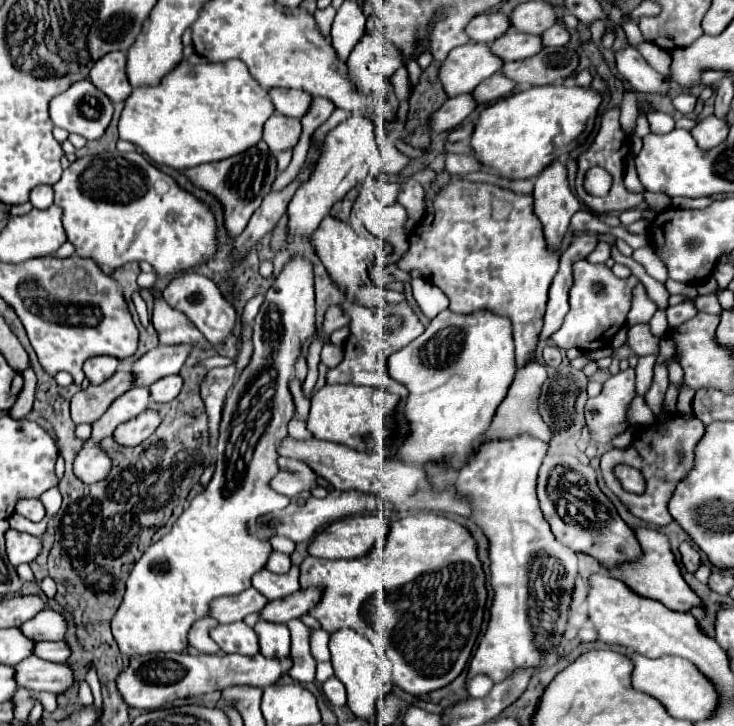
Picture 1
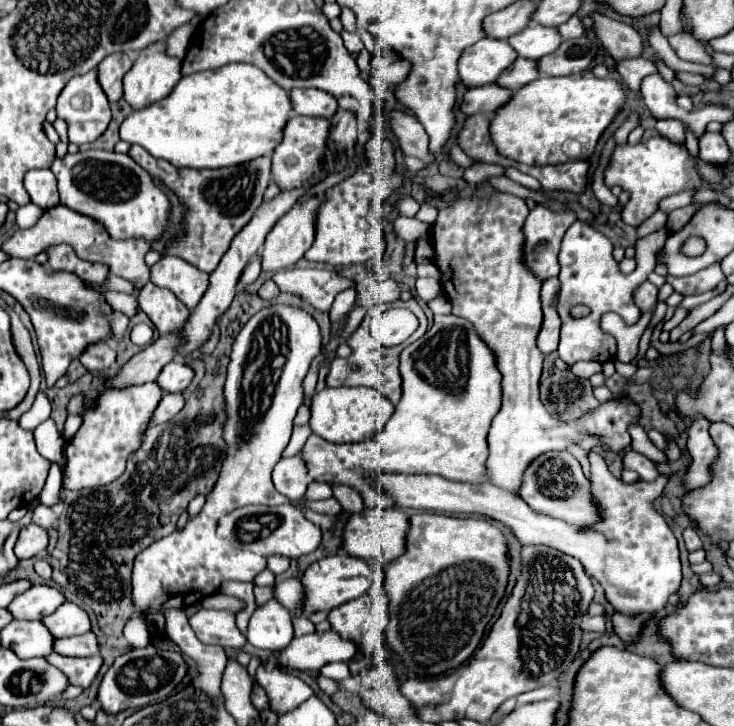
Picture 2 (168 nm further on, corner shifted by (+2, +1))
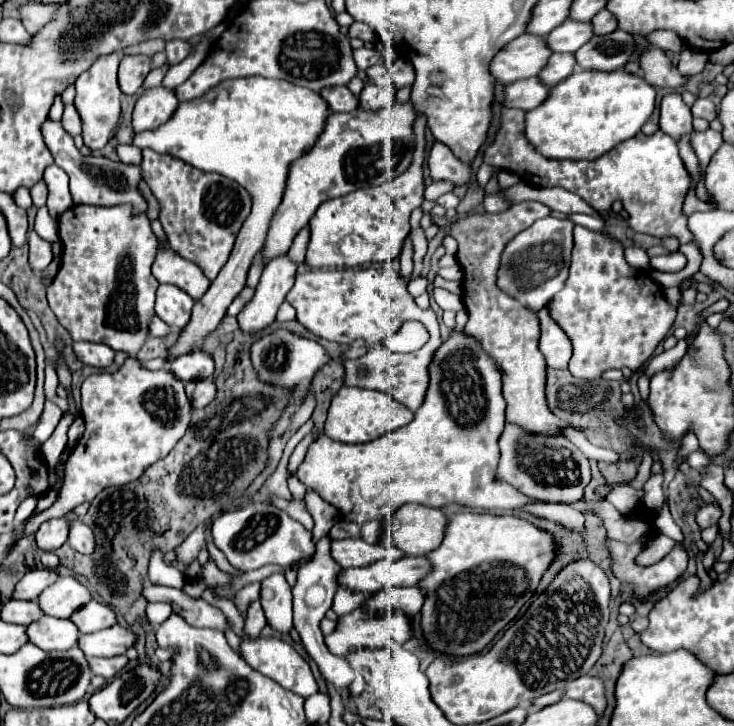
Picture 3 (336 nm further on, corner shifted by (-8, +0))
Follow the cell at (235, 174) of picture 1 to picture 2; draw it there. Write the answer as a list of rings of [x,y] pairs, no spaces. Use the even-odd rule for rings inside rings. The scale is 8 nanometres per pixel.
[[[132,145],[128,155],[136,163],[140,163],[142,169],[146,169],[152,177],[158,177],[172,193],[176,193],[180,203],[186,207],[182,233],[166,243],[164,255],[178,255],[200,271],[212,273],[220,263],[222,255],[228,251],[234,235],[242,231],[242,227],[260,207],[262,195],[270,183],[270,157],[266,155],[236,167],[222,169],[180,169],[164,159],[152,157],[140,145]]]

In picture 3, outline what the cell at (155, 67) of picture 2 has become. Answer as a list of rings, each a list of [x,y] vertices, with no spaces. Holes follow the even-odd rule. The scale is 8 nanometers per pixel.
[[[166,86],[144,88],[134,106],[134,116],[132,116],[134,132],[152,130],[160,126],[172,116],[176,106],[178,106],[178,98],[174,88],[166,88]]]

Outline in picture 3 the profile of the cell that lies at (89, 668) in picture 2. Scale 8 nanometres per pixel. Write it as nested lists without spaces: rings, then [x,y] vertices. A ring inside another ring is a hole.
[[[112,656],[112,658],[88,658],[88,666],[92,670],[92,674],[102,676],[104,680],[114,678],[124,666],[126,666],[128,658],[126,656]]]

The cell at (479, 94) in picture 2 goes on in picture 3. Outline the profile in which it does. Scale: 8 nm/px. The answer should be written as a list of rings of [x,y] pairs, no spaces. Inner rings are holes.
[[[526,78],[512,82],[504,88],[504,102],[506,108],[520,108],[520,110],[532,110],[538,106],[548,94],[548,88],[542,86],[538,78]]]

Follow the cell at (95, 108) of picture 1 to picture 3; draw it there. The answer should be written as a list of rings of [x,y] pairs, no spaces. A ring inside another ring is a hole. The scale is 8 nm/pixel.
[[[110,54],[106,58],[100,58],[98,62],[94,62],[94,66],[90,66],[84,74],[78,76],[76,80],[76,98],[74,98],[74,106],[82,118],[82,138],[84,144],[90,150],[100,150],[106,146],[106,142],[112,138],[112,130],[116,130],[118,122],[120,122],[120,88],[118,88],[118,64],[120,64],[120,56],[118,54]]]

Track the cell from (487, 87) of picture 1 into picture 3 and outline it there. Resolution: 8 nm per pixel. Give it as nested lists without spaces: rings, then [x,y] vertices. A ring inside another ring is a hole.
[[[552,54],[546,62],[546,66],[540,70],[538,78],[544,86],[552,88],[556,82],[562,82],[566,76],[572,74],[574,70],[574,54]]]

